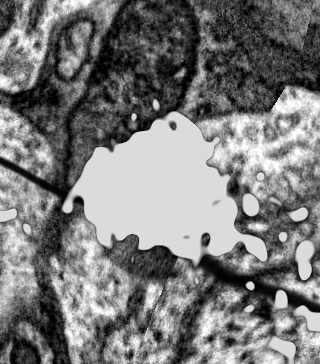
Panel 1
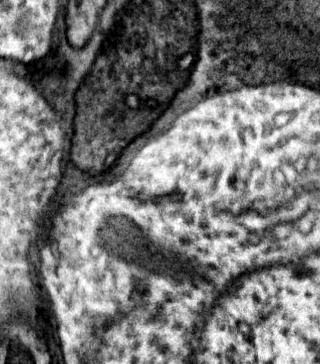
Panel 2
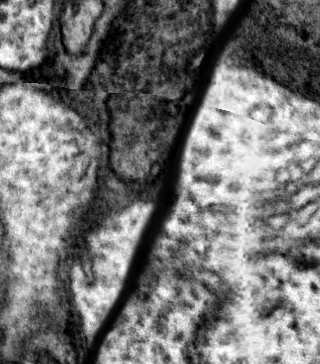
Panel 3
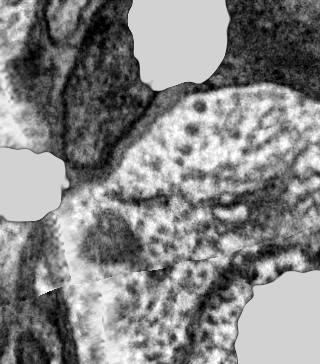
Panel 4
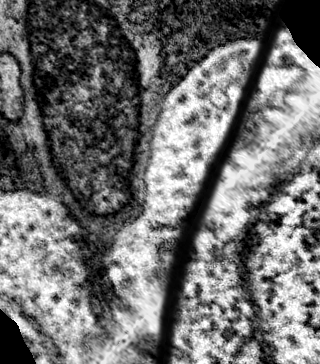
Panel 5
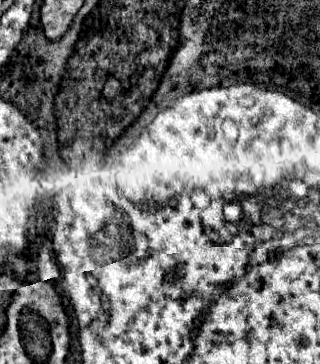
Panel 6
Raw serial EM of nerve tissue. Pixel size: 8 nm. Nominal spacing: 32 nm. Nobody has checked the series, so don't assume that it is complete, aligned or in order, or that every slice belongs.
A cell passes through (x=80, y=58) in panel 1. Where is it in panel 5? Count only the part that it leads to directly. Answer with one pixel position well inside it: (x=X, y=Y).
(x=5, y=92)

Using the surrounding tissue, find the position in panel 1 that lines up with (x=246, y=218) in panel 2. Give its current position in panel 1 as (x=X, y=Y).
(x=248, y=222)

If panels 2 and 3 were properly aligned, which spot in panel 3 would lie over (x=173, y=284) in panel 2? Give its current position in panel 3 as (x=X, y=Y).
(x=173, y=293)

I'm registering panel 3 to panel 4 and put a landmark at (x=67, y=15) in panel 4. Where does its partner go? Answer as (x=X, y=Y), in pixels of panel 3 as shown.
(x=79, y=23)

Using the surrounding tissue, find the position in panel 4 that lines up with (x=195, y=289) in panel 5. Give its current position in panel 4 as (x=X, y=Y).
(x=150, y=302)

